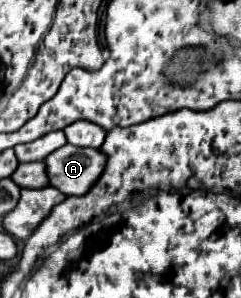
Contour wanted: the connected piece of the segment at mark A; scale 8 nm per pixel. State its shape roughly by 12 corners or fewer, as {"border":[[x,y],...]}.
{"border":[[65,145],[45,159],[49,183],[85,195],[105,169],[99,149]]}

